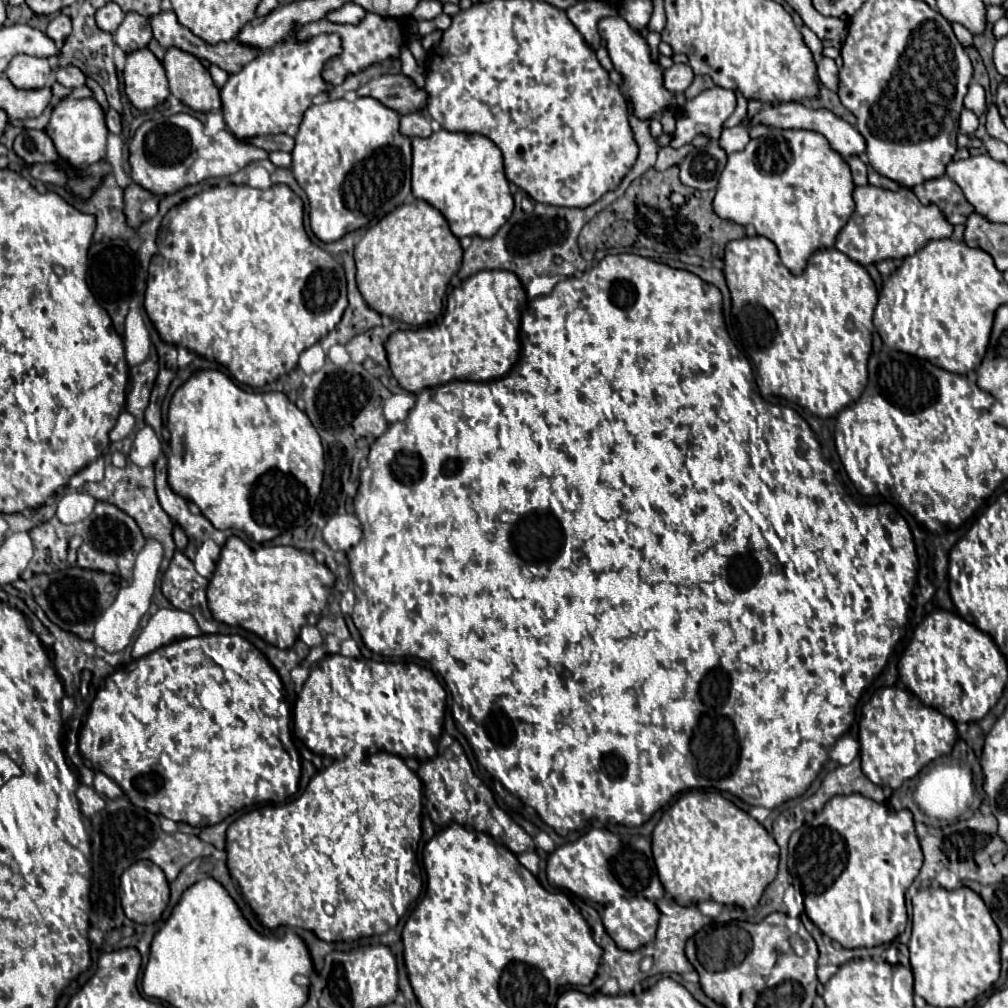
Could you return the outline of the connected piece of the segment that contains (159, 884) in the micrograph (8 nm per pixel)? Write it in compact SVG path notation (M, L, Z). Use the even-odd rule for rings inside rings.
M149 860L135 862L121 876L121 906L137 924L153 924L169 904L169 884L159 866Z

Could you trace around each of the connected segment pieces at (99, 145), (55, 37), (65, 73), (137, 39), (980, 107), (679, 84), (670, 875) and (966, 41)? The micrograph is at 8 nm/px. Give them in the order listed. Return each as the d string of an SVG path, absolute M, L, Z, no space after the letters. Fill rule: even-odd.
M71 96L63 98L53 108L47 128L49 128L47 134L51 136L59 156L73 168L87 168L105 156L109 130L105 126L105 114L93 98L83 98L83 100L75 100Z
M59 14L59 16L57 16L55 20L51 20L49 26L47 26L47 36L49 36L53 42L57 42L57 44L61 44L61 42L69 36L69 32L71 32L71 18L65 16L65 14Z
M75 66L55 70L55 78L57 78L57 82L61 82L67 88L77 88L77 86L85 84L85 74Z
M135 12L125 14L125 20L121 22L121 26L113 34L113 38L115 38L117 46L121 50L125 50L127 54L145 48L149 44L149 40L153 38L149 18L145 18L141 14L135 14Z
M977 82L969 84L969 92L965 96L965 108L975 112L977 116L981 116L985 112L985 90L981 84L977 84Z
M673 64L665 70L665 88L671 92L683 92L693 82L693 70L689 64Z
M691 790L685 792L685 796L681 794L663 814L663 822L659 820L655 826L653 860L663 888L675 898L677 904L689 906L701 900L715 900L719 904L733 904L751 910L759 904L763 890L777 874L779 848L773 836L755 818L737 808L731 800L723 798L720 792Z
M953 24L953 30L955 30L955 36L959 38L959 42L965 48L973 48L973 34L967 28L963 28L961 24Z

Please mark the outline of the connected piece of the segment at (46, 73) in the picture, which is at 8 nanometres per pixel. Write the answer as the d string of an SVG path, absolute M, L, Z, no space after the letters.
M19 54L9 62L5 74L19 90L37 90L51 82L53 68L49 66L47 58Z

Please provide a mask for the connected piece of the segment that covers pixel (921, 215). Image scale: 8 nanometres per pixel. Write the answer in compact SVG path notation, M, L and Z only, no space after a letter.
M871 184L857 186L853 190L853 200L855 200L855 212L839 232L835 248L861 266L877 264L889 258L901 260L913 256L929 240L949 238L953 232L953 226L945 220L941 210L933 204L923 206L909 188L891 192Z

